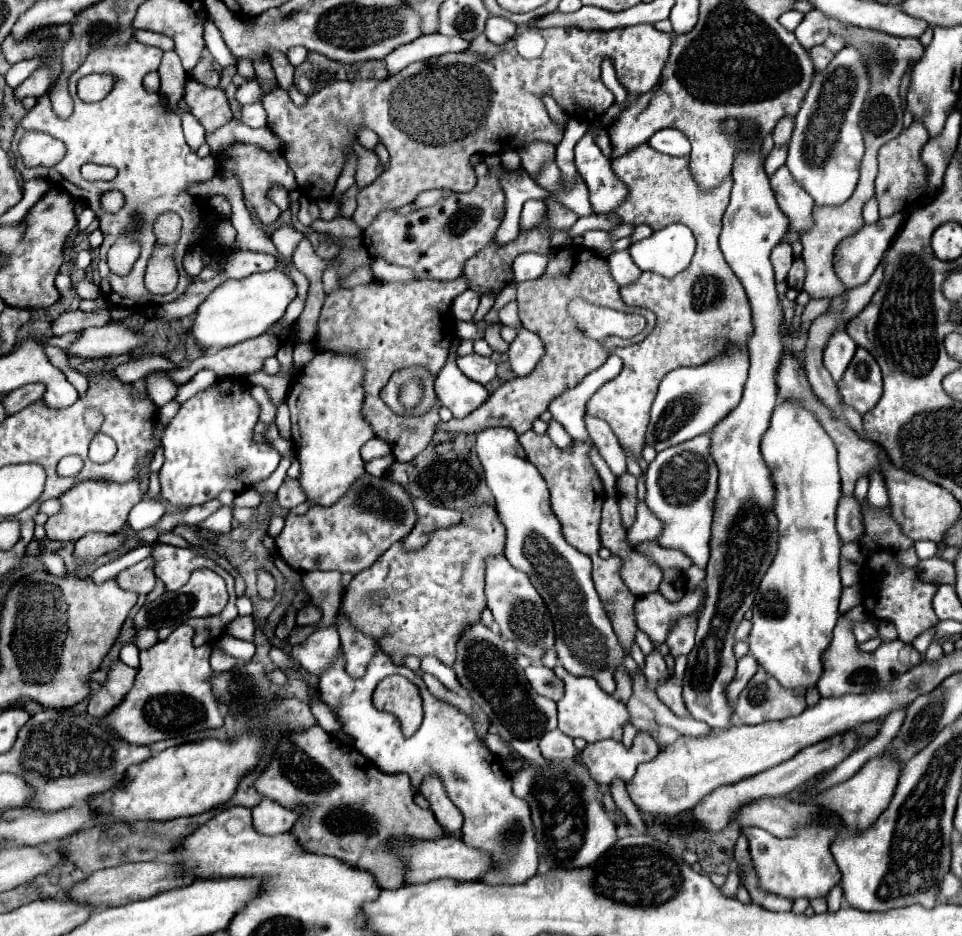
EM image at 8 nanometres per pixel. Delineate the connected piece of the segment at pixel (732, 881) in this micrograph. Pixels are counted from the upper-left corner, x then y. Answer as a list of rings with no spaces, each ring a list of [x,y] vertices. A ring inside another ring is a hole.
[[[731,871],[722,888],[722,893],[727,897],[731,897],[735,894],[739,886],[740,878],[738,873],[736,871]]]

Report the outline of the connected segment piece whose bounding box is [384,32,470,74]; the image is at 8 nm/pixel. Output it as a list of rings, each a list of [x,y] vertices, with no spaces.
[[[436,32],[436,34],[420,36],[412,44],[404,44],[404,46],[396,48],[384,60],[386,60],[388,74],[396,74],[412,62],[422,62],[422,60],[442,56],[448,52],[464,52],[464,50],[468,50],[468,46],[470,46],[470,42],[460,36],[448,38],[448,36],[442,36]]]

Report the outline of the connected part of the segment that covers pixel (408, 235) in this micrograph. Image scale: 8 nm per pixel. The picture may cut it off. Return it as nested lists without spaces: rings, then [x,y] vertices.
[[[502,164],[494,166],[486,176],[478,178],[470,192],[452,192],[434,206],[406,216],[394,210],[384,210],[362,234],[366,250],[372,256],[382,256],[390,264],[414,268],[418,280],[460,278],[466,260],[476,256],[476,252],[494,240],[504,218],[504,190],[500,186],[502,172],[508,172]]]

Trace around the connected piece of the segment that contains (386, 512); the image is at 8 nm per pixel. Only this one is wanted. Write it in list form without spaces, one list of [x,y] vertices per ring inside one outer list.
[[[366,472],[336,504],[312,506],[302,516],[288,514],[286,526],[276,538],[276,548],[296,572],[338,570],[358,574],[370,568],[392,544],[404,540],[414,524],[412,496],[388,476],[376,478]]]

